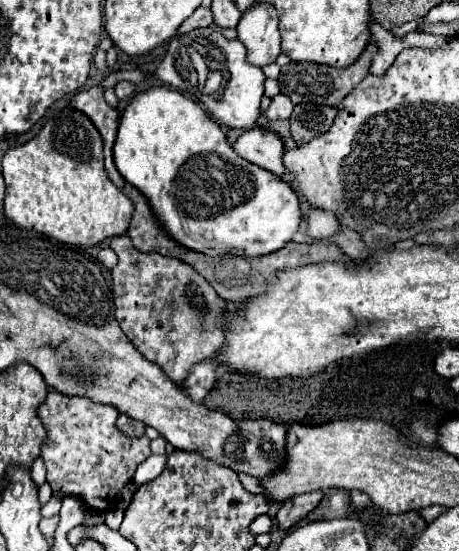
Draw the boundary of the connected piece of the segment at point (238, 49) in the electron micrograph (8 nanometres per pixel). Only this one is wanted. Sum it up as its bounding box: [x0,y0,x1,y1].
[171,29,265,129]

